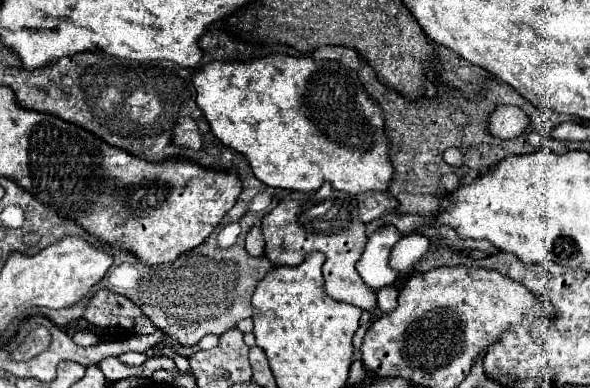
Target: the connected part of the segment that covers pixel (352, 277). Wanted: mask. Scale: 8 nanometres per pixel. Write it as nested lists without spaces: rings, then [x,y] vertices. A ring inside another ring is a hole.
[[[323,184],[319,190],[315,190],[315,194],[305,194],[305,192],[291,192],[287,194],[283,200],[279,200],[279,204],[263,216],[263,238],[265,238],[265,258],[269,258],[269,262],[273,266],[299,266],[305,256],[309,252],[323,252],[325,254],[325,291],[331,298],[339,300],[339,302],[347,302],[353,306],[359,306],[363,310],[375,310],[377,302],[375,302],[375,290],[371,290],[361,276],[355,270],[355,264],[359,262],[363,250],[365,250],[365,226],[359,222],[357,210],[355,210],[355,196],[347,196],[345,192],[335,192],[329,184]]]

